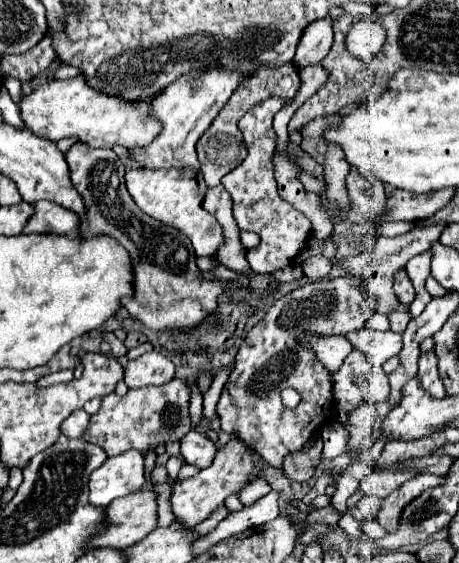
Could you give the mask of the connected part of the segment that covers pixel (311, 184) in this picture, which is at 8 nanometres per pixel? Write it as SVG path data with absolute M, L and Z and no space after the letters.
M301 169L301 171L300 181L302 181L306 191L313 191L321 196L322 191L325 189L325 185L323 185L317 178L306 173L303 169Z

